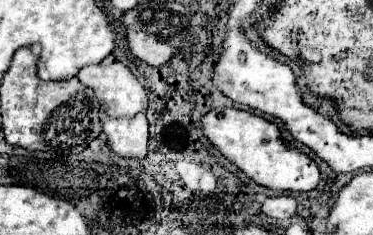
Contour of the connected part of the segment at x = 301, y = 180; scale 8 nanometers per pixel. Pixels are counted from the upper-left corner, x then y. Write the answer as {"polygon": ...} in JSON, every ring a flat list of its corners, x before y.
{"polygon":[[220,107,212,109,202,117,202,129,210,143,216,145,226,159,230,159,258,185,276,191,312,191,320,183,318,165,300,149,288,147,288,143,282,139,282,131,278,129,278,125,266,121,260,115,248,113,244,109]]}

